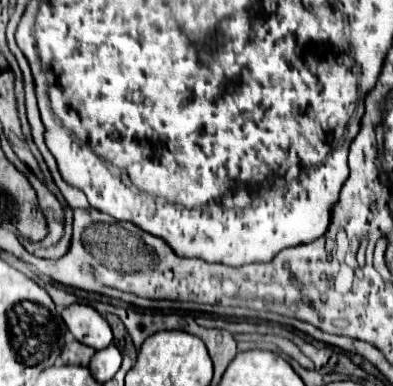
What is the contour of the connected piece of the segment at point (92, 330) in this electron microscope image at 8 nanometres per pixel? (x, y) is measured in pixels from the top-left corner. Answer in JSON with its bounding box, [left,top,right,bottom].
[61,303,111,349]

